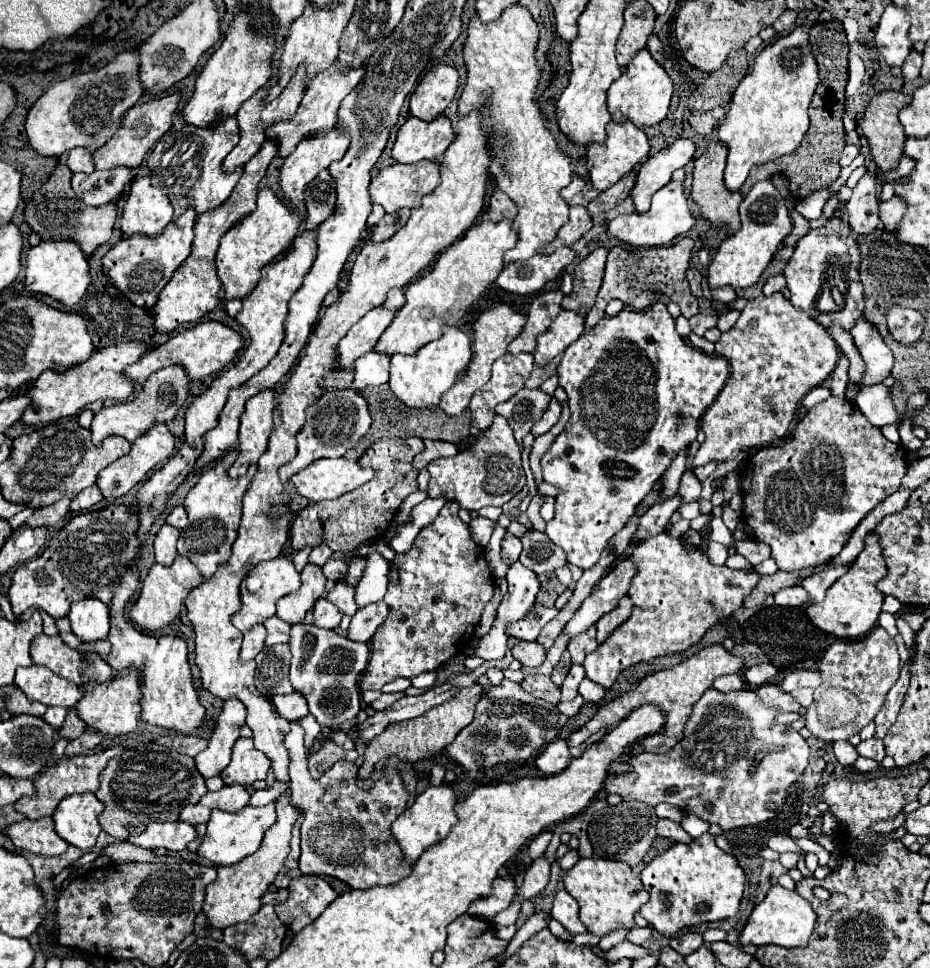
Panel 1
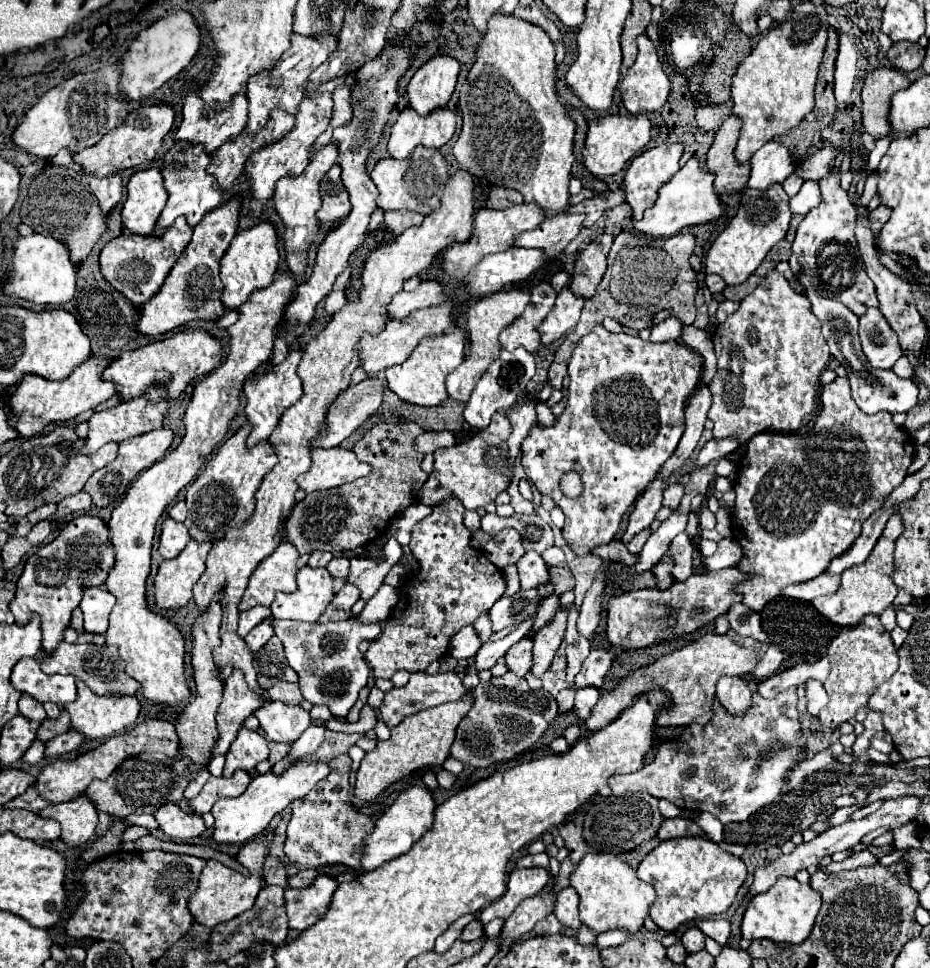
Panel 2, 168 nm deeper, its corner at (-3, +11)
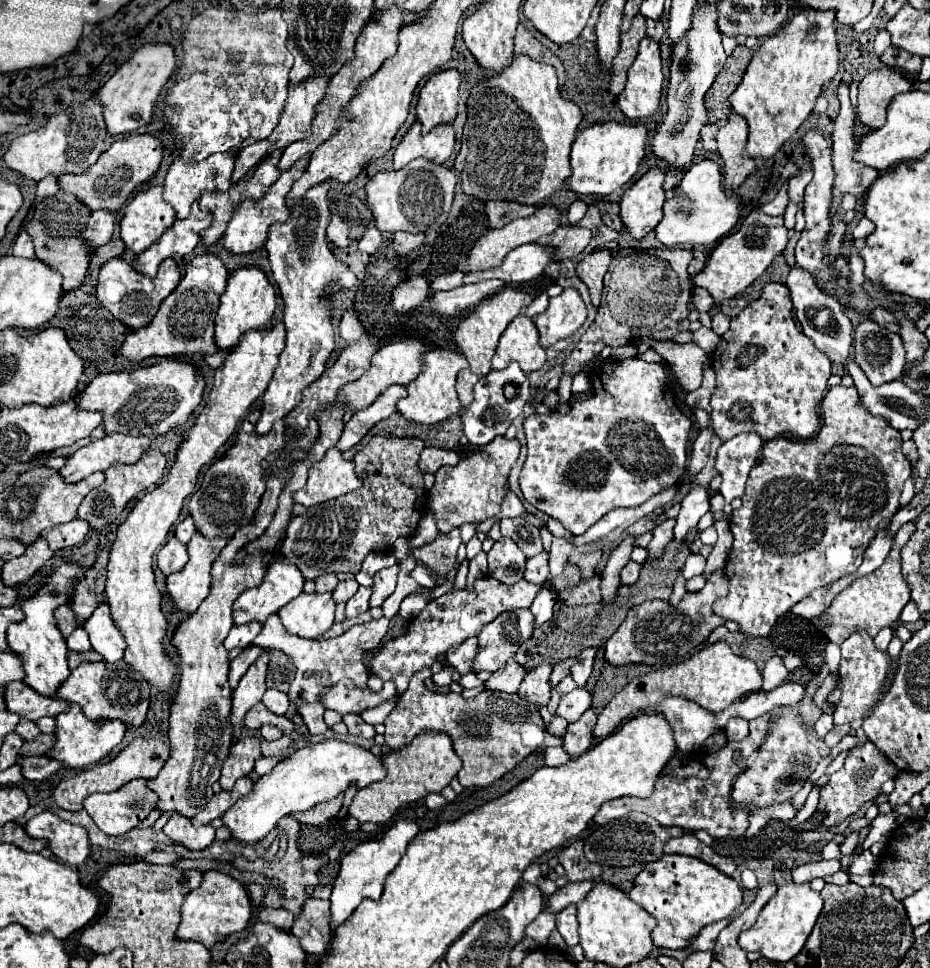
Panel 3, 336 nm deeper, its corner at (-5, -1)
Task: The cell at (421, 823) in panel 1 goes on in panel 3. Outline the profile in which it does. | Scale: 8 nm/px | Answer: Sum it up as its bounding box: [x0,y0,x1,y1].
[330,818,420,928]

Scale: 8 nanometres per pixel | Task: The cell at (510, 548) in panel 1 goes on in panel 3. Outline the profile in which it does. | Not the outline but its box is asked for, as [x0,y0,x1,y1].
[488,538,526,584]

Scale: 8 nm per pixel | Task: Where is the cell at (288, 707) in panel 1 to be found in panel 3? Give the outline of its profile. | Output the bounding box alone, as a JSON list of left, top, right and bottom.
[262,688,290,716]

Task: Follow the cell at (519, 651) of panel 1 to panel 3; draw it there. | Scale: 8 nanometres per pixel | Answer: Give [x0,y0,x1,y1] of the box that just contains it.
[486,658,526,694]

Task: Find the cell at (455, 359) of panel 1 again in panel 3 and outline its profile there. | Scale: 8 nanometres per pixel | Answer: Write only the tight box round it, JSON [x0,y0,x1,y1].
[398,348,468,424]

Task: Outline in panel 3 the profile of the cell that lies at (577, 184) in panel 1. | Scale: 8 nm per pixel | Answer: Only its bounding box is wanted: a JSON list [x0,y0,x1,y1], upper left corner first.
[568,200,588,224]

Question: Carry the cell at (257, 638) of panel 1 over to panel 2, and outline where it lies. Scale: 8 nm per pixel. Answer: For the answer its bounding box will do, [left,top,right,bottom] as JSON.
[238,606,272,638]

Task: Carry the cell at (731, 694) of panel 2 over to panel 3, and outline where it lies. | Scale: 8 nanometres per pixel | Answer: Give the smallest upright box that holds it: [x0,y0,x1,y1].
[724,718,748,740]

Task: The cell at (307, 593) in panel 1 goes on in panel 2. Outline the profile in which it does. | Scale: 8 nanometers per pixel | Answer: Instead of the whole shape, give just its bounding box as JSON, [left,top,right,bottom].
[270,566,334,622]

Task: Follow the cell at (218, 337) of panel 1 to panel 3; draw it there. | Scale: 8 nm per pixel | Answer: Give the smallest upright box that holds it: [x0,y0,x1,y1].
[80,358,206,438]

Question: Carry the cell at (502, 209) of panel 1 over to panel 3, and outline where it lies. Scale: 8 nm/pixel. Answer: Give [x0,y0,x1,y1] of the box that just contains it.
[486,200,536,228]

